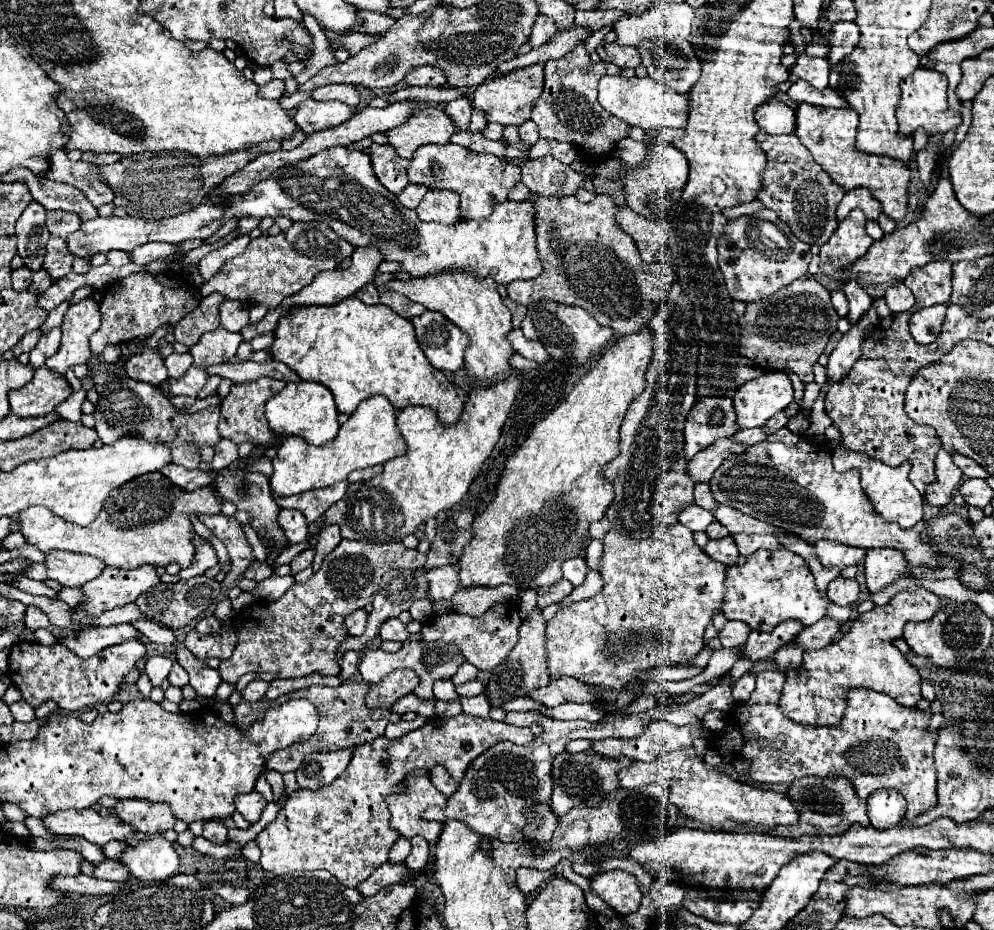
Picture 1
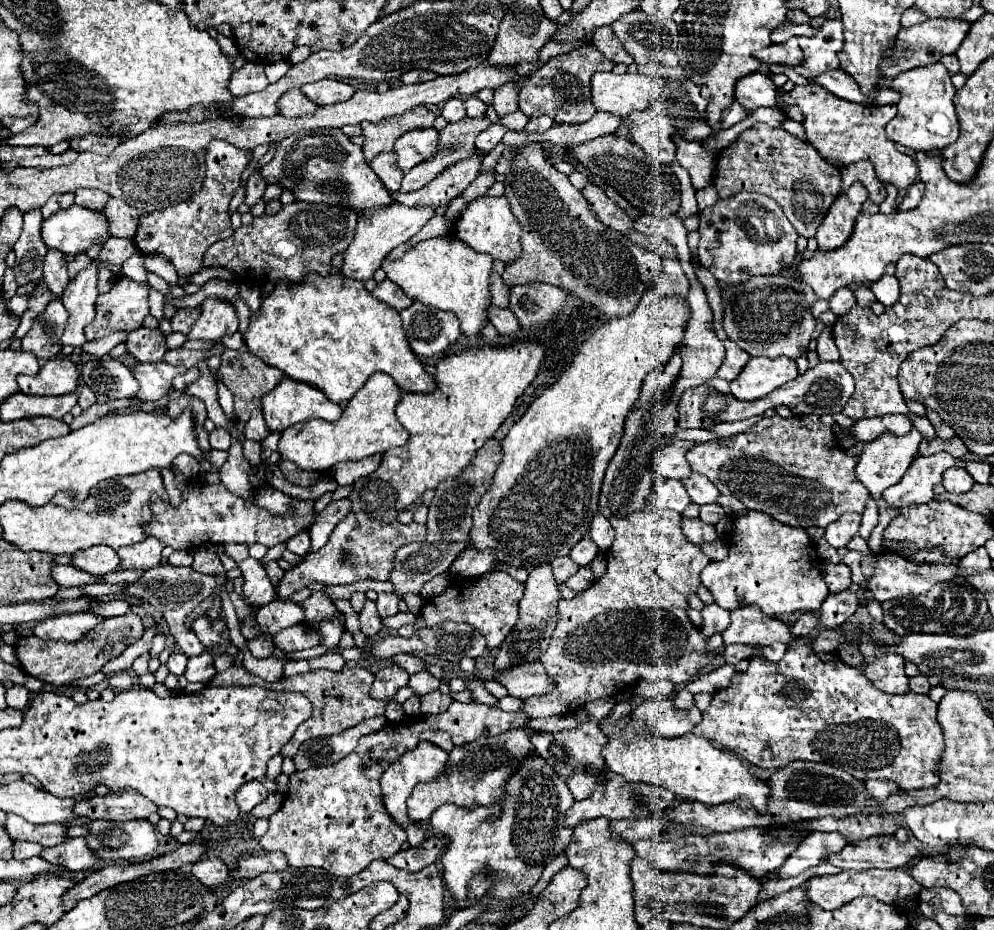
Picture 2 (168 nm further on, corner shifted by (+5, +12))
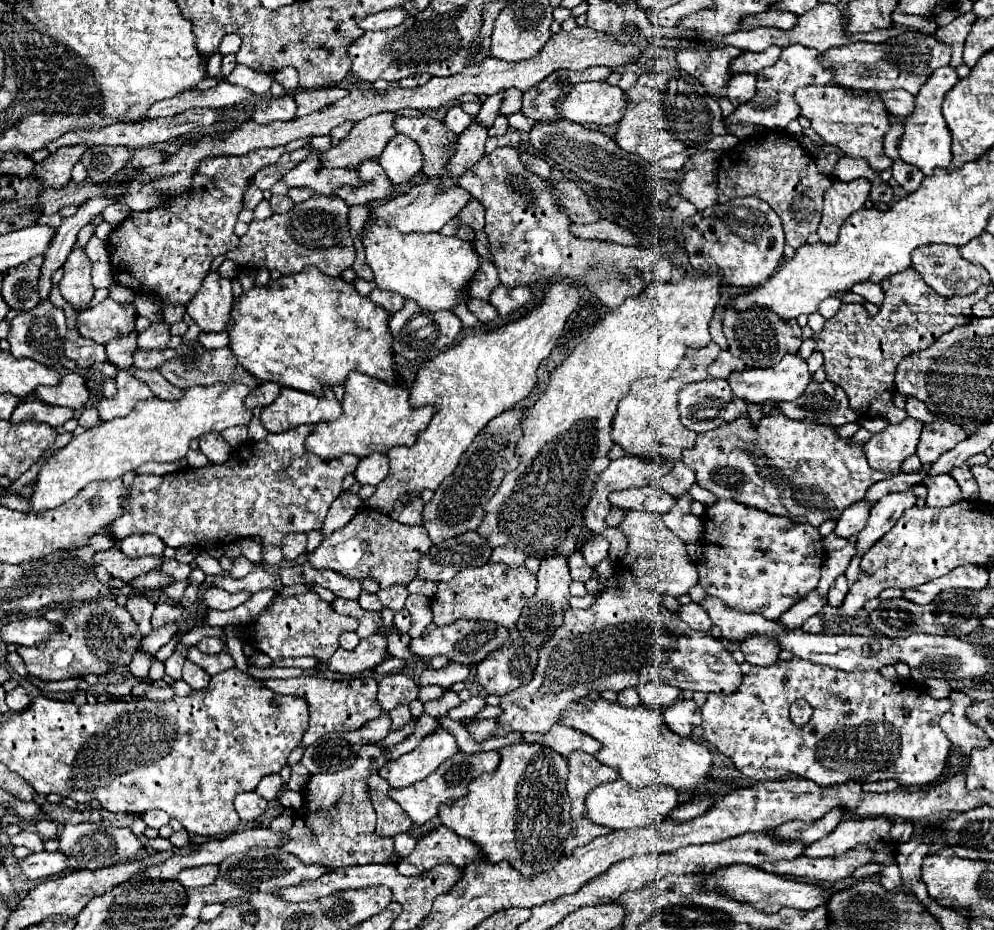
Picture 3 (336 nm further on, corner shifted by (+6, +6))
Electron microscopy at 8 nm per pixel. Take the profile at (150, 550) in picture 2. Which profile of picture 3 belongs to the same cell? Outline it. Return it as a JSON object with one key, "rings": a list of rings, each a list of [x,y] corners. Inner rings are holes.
{"rings":[[[140,534],[140,536],[128,536],[118,542],[118,548],[130,556],[130,558],[140,558],[140,556],[162,556],[164,552],[164,542],[158,536],[152,534]]]}

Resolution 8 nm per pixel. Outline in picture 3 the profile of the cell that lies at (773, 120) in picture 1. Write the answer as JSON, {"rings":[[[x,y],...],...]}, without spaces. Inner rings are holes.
{"rings":[[[732,74],[726,84],[726,96],[734,106],[748,102],[756,94],[754,74]]]}

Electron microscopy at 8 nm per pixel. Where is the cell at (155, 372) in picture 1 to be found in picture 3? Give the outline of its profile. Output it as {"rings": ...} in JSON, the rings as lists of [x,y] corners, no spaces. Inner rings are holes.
{"rings":[[[152,322],[148,330],[138,334],[138,348],[140,350],[150,350],[150,348],[166,348],[170,334],[170,326],[166,322]]]}

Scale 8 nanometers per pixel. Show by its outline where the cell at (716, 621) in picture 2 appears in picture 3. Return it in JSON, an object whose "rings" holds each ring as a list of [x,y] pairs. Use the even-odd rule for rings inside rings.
{"rings":[[[690,602],[690,604],[682,604],[678,610],[676,610],[678,618],[682,622],[686,622],[690,628],[694,630],[702,630],[702,632],[708,632],[712,628],[712,622],[708,618],[708,614],[704,614],[702,606],[696,604],[696,602]]]}

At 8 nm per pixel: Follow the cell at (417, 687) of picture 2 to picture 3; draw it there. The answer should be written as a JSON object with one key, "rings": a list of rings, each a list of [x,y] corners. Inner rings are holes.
{"rings":[[[448,662],[448,666],[440,668],[440,670],[424,670],[418,684],[420,686],[442,686],[442,688],[450,688],[454,682],[462,682],[468,678],[470,674],[470,664],[458,664],[458,662]]]}

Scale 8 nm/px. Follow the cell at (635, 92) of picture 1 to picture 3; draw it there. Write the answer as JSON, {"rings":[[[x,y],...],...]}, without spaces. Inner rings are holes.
{"rings":[[[606,82],[576,84],[556,102],[558,114],[576,124],[618,124],[626,110],[624,92]]]}

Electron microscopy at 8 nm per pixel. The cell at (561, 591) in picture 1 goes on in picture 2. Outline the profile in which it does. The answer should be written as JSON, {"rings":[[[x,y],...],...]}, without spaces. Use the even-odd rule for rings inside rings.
{"rings":[[[569,556],[565,558],[557,558],[551,562],[551,568],[553,568],[553,576],[557,580],[557,584],[563,584],[571,574],[575,574],[579,570],[577,564],[573,564],[573,560]]]}

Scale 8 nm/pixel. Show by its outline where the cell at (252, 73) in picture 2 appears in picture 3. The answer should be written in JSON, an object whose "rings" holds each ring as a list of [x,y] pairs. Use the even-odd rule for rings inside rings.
{"rings":[[[222,80],[210,90],[202,90],[202,92],[186,90],[186,92],[176,94],[176,98],[160,100],[148,110],[148,114],[144,118],[160,118],[160,116],[166,118],[166,116],[186,112],[190,108],[230,108],[234,104],[248,100],[250,96],[252,96],[250,90],[244,90],[242,86],[234,86],[226,80]]]}

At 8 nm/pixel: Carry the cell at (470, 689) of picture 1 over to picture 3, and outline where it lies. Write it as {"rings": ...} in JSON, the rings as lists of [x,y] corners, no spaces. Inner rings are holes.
{"rings":[[[386,658],[382,664],[378,664],[372,672],[374,674],[390,674],[390,672],[394,672],[394,670],[398,670],[398,668],[404,668],[404,660],[400,660],[400,658]]]}

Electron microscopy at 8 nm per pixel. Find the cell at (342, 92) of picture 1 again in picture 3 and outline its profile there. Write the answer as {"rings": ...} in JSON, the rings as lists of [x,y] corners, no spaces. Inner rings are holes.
{"rings":[[[336,86],[314,88],[314,90],[298,90],[292,96],[296,100],[296,104],[298,104],[296,118],[306,116],[306,114],[312,114],[312,112],[318,112],[324,106],[334,104],[334,102],[338,102],[344,96],[348,96],[348,90],[342,90],[342,88],[336,88]]]}

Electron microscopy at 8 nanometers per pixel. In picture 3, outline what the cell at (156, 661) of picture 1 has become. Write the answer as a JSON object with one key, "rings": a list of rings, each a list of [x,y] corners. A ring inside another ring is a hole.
{"rings":[[[174,622],[172,624],[166,624],[162,628],[154,628],[148,636],[142,638],[140,650],[146,652],[146,654],[150,654],[150,656],[154,656],[164,644],[168,644],[174,638],[176,632],[178,632],[178,626]]]}

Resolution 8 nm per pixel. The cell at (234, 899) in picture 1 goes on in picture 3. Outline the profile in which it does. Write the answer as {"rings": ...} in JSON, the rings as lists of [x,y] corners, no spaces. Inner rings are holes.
{"rings":[[[206,864],[206,866],[192,866],[192,868],[184,868],[176,880],[184,886],[184,888],[196,888],[196,886],[208,886],[216,880],[218,874],[218,866],[216,864]]]}

